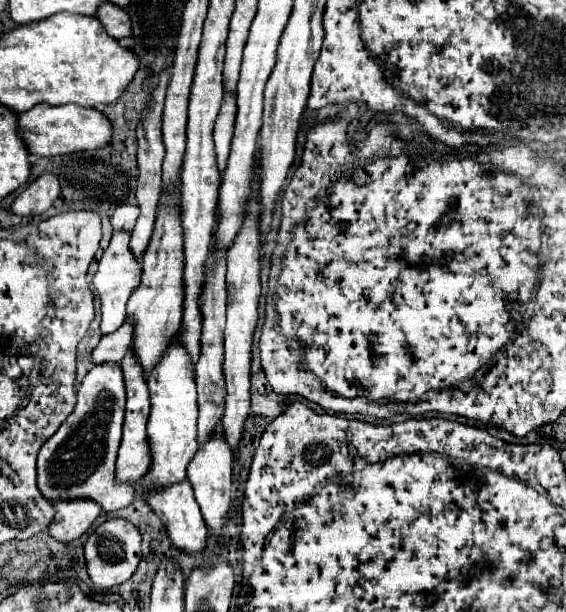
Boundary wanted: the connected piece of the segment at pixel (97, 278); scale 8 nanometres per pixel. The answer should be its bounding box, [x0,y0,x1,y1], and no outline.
[93,232,141,334]

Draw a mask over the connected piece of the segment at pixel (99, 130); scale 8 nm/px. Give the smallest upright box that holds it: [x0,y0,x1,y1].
[19,104,113,156]

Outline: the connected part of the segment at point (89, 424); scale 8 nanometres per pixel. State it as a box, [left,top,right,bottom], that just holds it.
[37,364,135,512]

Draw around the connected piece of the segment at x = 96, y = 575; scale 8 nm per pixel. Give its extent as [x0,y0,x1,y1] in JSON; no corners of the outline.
[87,520,141,590]

